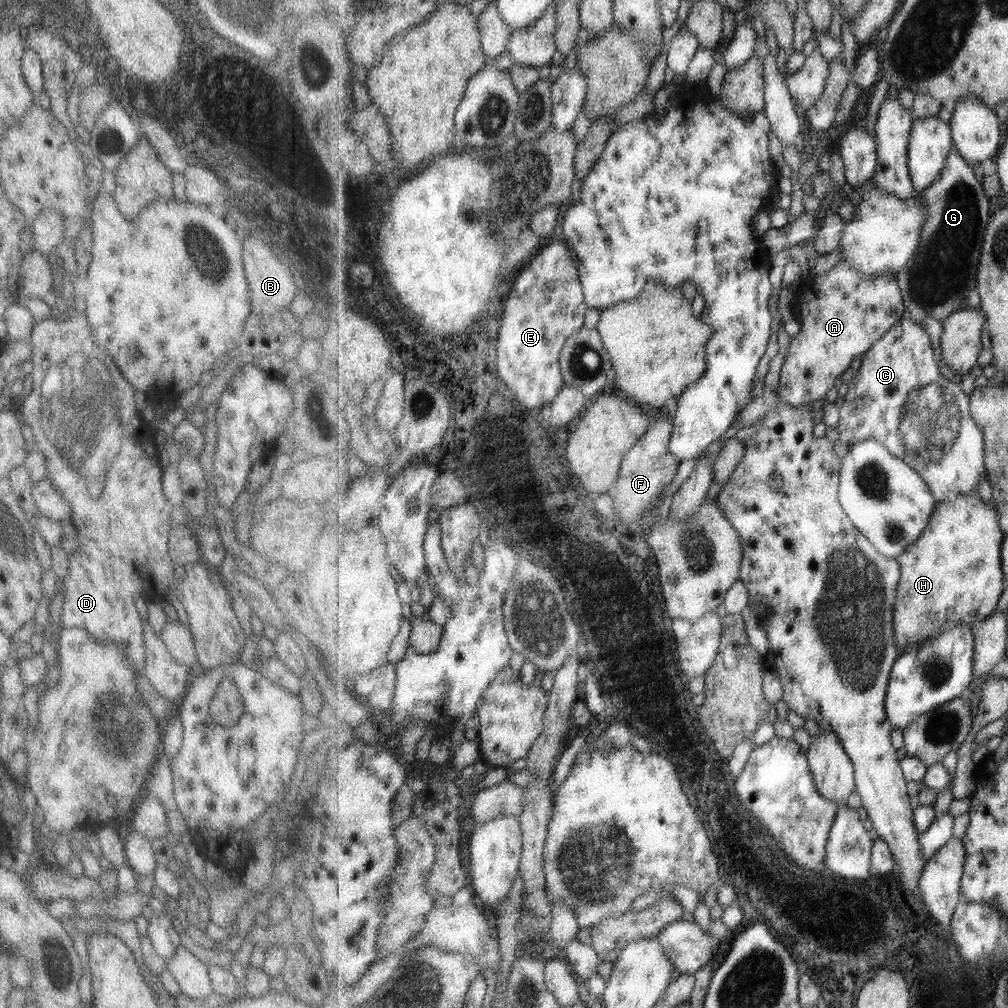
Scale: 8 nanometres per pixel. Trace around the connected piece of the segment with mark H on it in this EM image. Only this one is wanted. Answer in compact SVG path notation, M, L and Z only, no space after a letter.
M978 491L960 494L957 500L938 503L921 538L897 558L902 579L894 602L894 614L895 640L900 654L923 647L931 637L959 625L959 622L973 627L975 622L985 621L994 615L1007 586L1006 573L1002 569L1002 544L1006 532L1003 532L999 519L998 508L994 503L987 505L983 502Z

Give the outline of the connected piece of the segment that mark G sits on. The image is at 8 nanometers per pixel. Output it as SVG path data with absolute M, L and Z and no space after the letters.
M957 147L947 157L947 167L939 179L921 193L927 206L927 220L917 255L911 260L915 264L910 263L911 268L907 266L896 274L906 303L905 313L910 323L920 326L929 316L944 321L966 307L969 294L977 291L981 246L991 218L989 196Z

